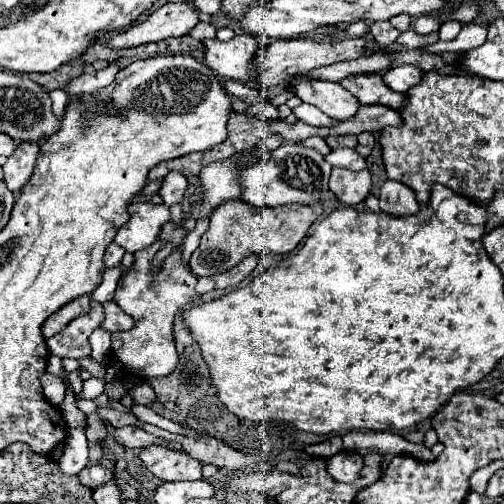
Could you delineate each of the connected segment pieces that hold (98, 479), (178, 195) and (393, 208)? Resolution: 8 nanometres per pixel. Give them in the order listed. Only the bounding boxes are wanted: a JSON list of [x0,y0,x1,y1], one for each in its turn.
[[78,465,114,491],[160,171,186,205],[380,181,420,217]]

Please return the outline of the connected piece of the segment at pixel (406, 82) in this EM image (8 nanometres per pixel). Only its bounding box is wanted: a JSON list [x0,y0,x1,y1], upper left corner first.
[384,65,424,93]

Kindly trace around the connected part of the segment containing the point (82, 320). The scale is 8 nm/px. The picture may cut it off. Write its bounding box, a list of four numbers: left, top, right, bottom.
[46,301,104,359]

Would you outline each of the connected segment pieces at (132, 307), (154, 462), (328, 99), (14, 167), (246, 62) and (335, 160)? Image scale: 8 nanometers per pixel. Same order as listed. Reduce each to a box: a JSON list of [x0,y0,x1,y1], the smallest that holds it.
[[112,241,198,379],[140,445,202,481],[296,79,362,121],[4,141,40,193],[204,35,262,81],[326,149,366,171]]

